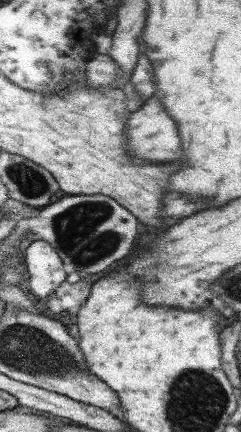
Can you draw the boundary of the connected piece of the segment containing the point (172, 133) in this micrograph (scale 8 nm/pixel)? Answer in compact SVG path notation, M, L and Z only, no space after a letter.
M160 96L149 99L140 109L132 113L128 119L128 152L140 160L140 164L146 162L168 162L182 158L182 138L176 124L176 118L168 114L167 105L162 102Z

